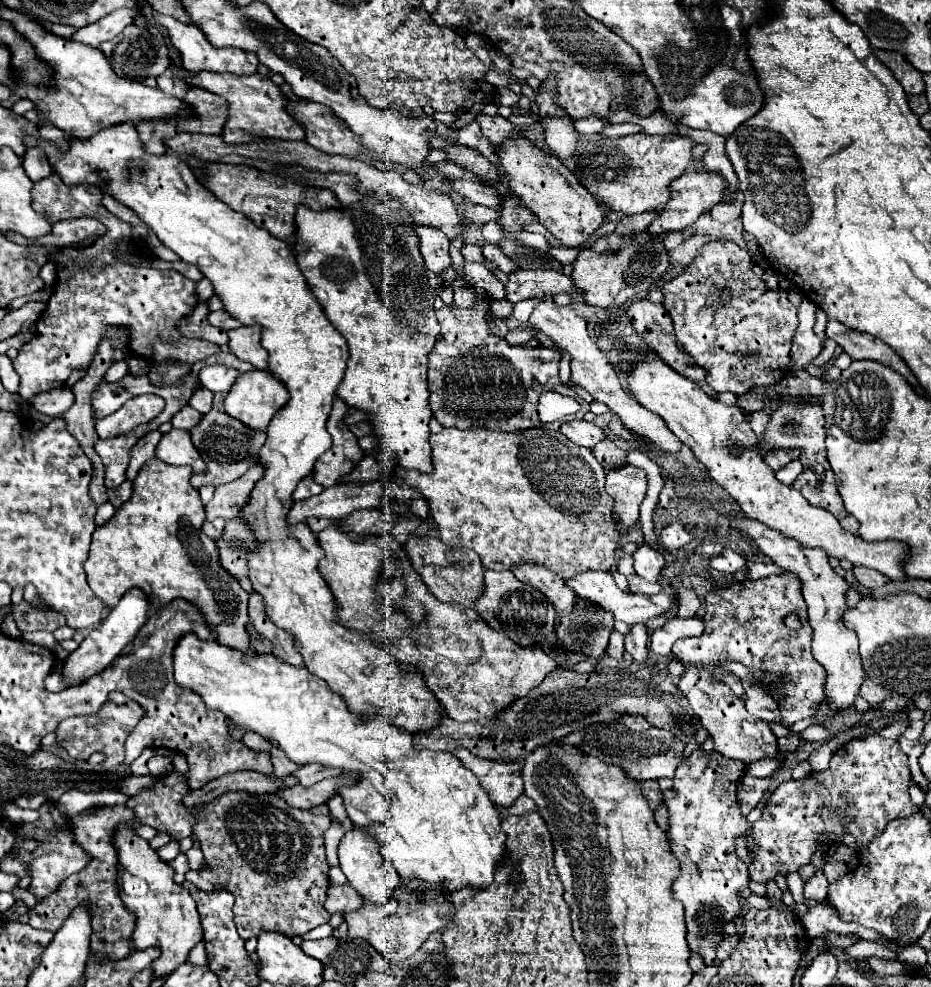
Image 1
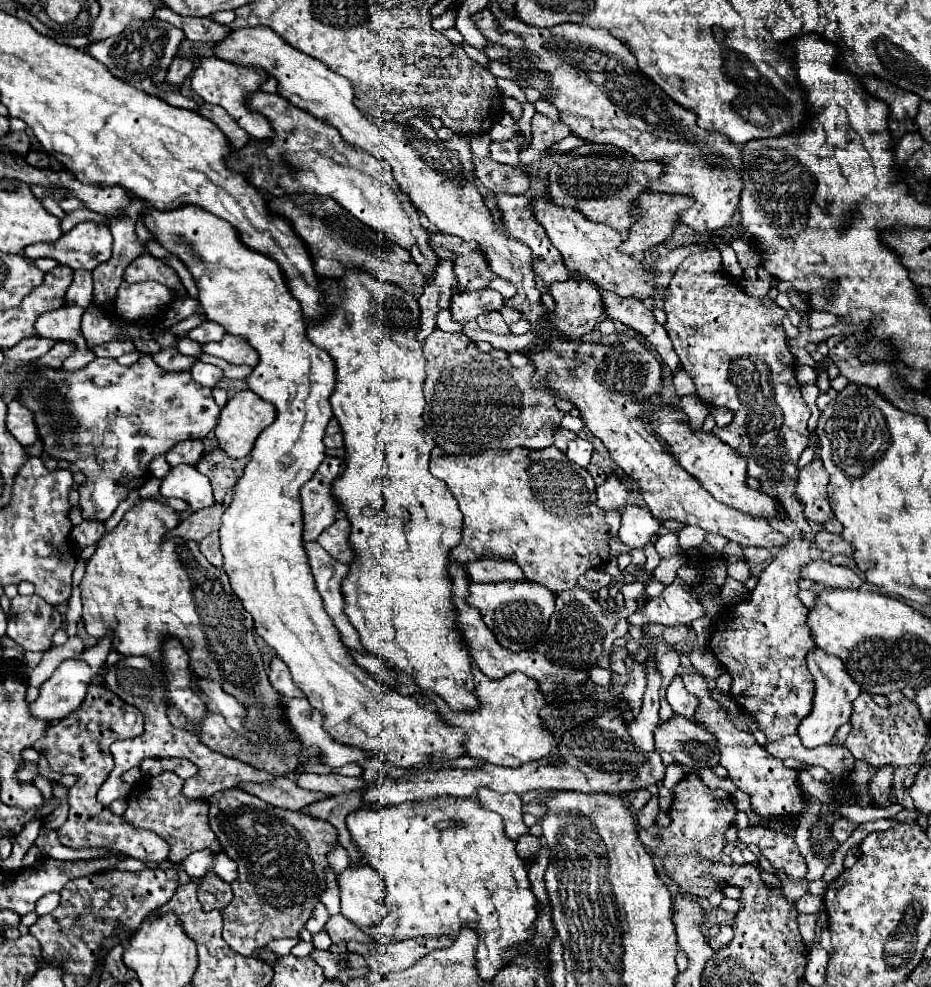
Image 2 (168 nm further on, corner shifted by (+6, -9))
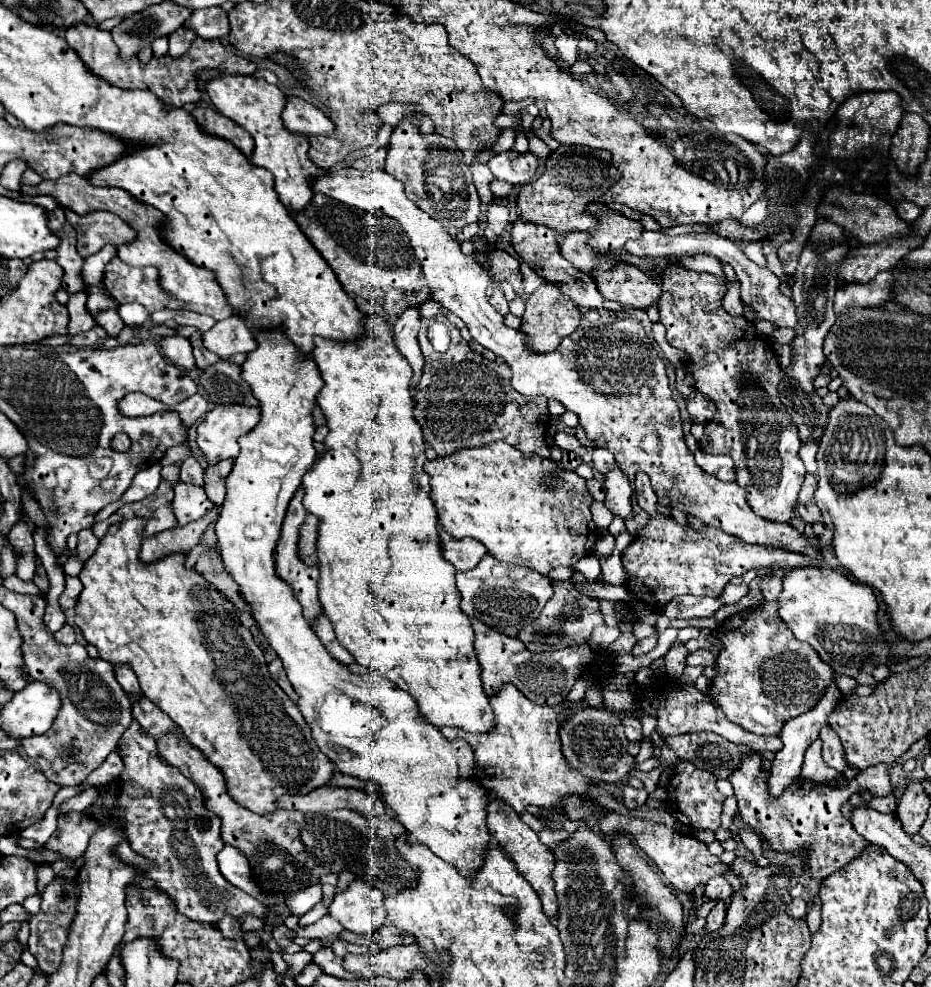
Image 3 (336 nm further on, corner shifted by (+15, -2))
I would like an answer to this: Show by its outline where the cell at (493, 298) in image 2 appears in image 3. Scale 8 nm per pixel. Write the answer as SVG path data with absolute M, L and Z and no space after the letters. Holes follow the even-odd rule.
M433 298L429 302L423 302L421 304L421 316L423 318L437 318L441 314L441 304L435 302Z

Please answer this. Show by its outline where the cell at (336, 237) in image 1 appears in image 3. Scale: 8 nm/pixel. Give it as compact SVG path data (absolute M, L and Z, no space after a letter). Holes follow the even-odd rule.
M371 314L365 320L365 332L363 336L355 338L355 340L345 340L345 342L337 342L337 340L325 340L321 336L313 338L315 348L313 348L313 360L317 362L317 368L323 376L325 386L321 388L319 396L317 396L317 406L323 410L325 418L327 418L327 428L329 434L325 438L325 454L313 464L313 468L303 476L303 486L305 486L305 498L303 498L303 506L321 518L319 524L319 538L317 538L317 556L319 556L319 602L325 610L325 614L329 616L329 620L333 622L337 640L341 642L341 646L345 646L355 660L369 668L375 674L381 674L383 678L391 680L395 686L403 688L405 692L409 692L417 706L419 712L425 720L429 720L429 724L435 726L459 726L467 732L487 732L493 726L493 708L483 692L483 684L479 678L479 662L475 658L473 652L473 628L471 628L471 620L461 612L459 608L459 592L455 586L455 568L453 564L449 564L443 558L443 548L441 548L441 538L437 532L437 524L439 524L439 516L437 516L437 508L433 506L433 500L429 498L431 492L431 484L429 484L429 474L423 470L425 464L425 440L423 440L423 432L421 426L417 424L417 420L413 418L413 398L411 398L411 368L409 362L403 360L403 356L397 352L397 346L393 344L393 326L389 324L387 318L383 316L375 316ZM367 652L377 652L377 662L367 662Z

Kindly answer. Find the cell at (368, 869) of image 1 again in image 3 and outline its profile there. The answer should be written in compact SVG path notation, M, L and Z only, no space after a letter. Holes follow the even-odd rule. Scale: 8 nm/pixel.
M355 878L345 890L335 894L329 914L347 930L371 936L385 924L383 892L371 888L365 878Z

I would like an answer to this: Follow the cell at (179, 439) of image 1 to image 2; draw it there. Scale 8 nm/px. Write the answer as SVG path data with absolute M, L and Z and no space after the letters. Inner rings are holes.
M172 467L170 473L162 479L160 493L164 497L176 497L190 505L190 511L200 511L214 505L214 495L210 481L196 471L196 467Z

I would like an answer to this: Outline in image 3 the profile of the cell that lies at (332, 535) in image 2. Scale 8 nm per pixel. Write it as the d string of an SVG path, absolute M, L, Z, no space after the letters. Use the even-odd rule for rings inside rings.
M309 514L299 528L299 556L307 564L317 564L317 528L319 520L313 514Z

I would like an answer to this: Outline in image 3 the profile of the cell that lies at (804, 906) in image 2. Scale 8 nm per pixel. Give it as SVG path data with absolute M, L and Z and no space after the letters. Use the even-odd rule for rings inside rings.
M793 898L791 904L787 906L787 914L795 918L803 918L807 914L807 902L803 898Z

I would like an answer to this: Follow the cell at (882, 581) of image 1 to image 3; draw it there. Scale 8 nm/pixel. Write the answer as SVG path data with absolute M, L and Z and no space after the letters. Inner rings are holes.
M641 472L635 476L635 500L645 512L651 514L651 522L637 532L637 540L623 552L623 566L625 566L627 574L629 574L627 586L629 586L631 594L635 598L647 602L649 606L653 602L657 602L659 604L657 608L661 608L663 604L667 604L669 600L673 600L675 596L681 596L681 594L717 598L731 578L743 576L747 570L753 570L753 568L769 566L771 570L793 570L793 568L799 568L799 566L805 566L805 564L817 564L819 566L819 562L813 560L811 556L801 556L799 552L785 552L785 550L773 548L773 546L747 544L743 540L737 540L735 536L729 536L729 534L721 532L719 528L707 528L705 532L697 532L697 530L693 530L689 526L679 526L673 518L665 518L665 516L661 516L657 512L655 492L653 492L653 488L649 484L649 476L645 476Z

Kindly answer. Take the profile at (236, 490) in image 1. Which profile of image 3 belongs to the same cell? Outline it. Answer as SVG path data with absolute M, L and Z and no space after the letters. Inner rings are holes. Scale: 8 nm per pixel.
M215 506L213 510L209 510L209 516L203 516L201 520L189 522L187 526L175 526L171 530L159 532L157 536L145 538L141 544L139 558L149 562L149 560L159 560L161 556L167 556L171 552L189 552L199 542L205 528L217 518L219 508L221 506Z

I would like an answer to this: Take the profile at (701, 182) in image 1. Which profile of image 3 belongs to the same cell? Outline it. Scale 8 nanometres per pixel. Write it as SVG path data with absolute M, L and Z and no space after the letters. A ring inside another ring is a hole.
M591 202L589 210L595 212L599 218L599 226L589 240L589 246L597 252L619 250L625 246L627 240L637 240L643 234L641 220L631 220L623 212L617 212L607 204Z

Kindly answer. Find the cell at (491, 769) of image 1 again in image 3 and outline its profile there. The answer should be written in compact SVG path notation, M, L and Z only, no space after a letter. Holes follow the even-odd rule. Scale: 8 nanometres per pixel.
M491 798L489 800L489 808L487 808L487 826L489 832L493 834L493 838L509 852L511 860L517 864L519 874L533 886L533 890L539 894L541 904L543 904L543 912L551 918L557 916L557 900L555 900L555 890L553 890L553 880L551 880L551 872L555 866L553 854L547 846L543 846L537 838L537 834L521 822L519 814L513 812L513 808L509 808L509 804L505 804L503 800Z

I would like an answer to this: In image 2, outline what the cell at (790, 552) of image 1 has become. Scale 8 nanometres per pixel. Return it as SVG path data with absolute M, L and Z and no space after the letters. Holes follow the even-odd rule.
M814 649L810 653L808 667L816 681L816 695L814 695L812 713L798 727L798 737L804 747L814 749L818 745L826 745L834 737L836 729L850 721L852 703L860 695L860 687L858 687L858 683L854 683L854 679L850 679L846 669L842 667L842 661L834 659L834 655L826 655L822 649Z

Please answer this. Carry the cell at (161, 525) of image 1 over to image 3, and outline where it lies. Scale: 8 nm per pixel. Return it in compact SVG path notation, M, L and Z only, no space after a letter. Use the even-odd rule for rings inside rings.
M139 516L123 520L119 524L113 524L113 528L109 528L109 532L99 540L99 548L95 550L95 554L83 564L83 570L79 574L79 580L83 584L83 590L77 598L75 604L75 624L79 626L83 638L93 644L99 650L99 658L111 662L111 664L129 664L141 684L141 690L145 692L145 696L159 706L185 734L185 738L203 752L203 756L215 764L217 768L223 770L225 778L227 778L227 786L229 786L229 794L233 796L233 800L237 800L241 806L253 810L253 812L273 812L275 808L275 800L283 794L305 794L311 792L313 788L325 786L329 776L333 774L333 764L329 762L329 758L317 748L315 740L311 738L311 730L309 724L305 722L305 718L301 716L297 704L293 700L289 700L289 696L275 684L275 680L269 676L267 672L267 662L265 656L261 652L261 648L255 644L251 630L245 628L239 620L239 612L237 608L233 608L233 602L225 596L221 596L221 592L217 588L213 588L213 584L209 584L205 580L205 576L201 576L197 572L197 568L187 568L187 554L185 552L175 552L169 554L157 562L149 562L143 564L139 560L139 548L143 542L143 530L145 530L145 520L141 520Z

